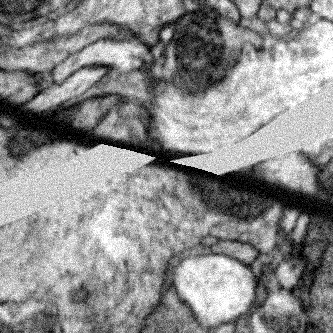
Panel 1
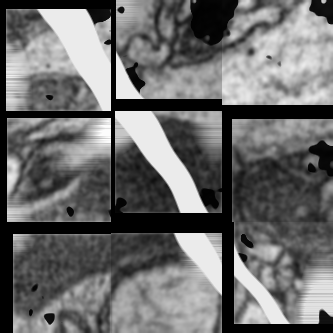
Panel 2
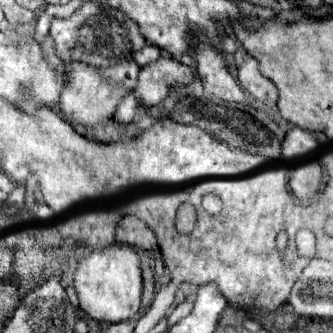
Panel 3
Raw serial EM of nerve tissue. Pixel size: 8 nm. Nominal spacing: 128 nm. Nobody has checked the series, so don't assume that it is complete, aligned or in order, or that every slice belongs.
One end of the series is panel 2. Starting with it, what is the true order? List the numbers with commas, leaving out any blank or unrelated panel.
2, 1, 3

